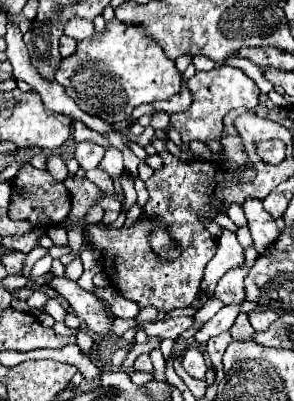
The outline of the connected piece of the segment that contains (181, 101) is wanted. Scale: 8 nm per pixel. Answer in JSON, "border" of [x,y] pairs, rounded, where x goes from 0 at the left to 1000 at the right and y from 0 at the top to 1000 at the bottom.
{"border":[[[626,214],[626,219],[612,224],[612,234],[585,239],[578,249],[565,249],[565,254],[551,254],[551,259],[558,259],[558,274],[544,274],[544,254],[524,254],[517,264],[524,264],[531,279],[565,279],[565,284],[626,279],[626,274],[653,259],[653,234],[646,234],[646,224]]]}

